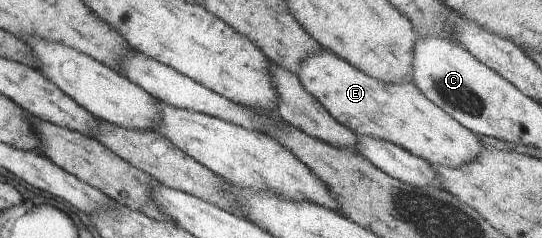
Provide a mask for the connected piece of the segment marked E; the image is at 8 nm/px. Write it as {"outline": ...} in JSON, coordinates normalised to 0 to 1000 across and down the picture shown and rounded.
{"outline":[[[601,210],[554,265],[548,319],[568,391],[579,403],[627,521],[646,538],[661,576],[681,571],[734,609],[764,655],[786,672],[797,697],[812,689],[849,706],[871,681],[889,626],[884,571],[876,571],[808,437],[788,416],[760,345],[723,353],[686,328]]]}

